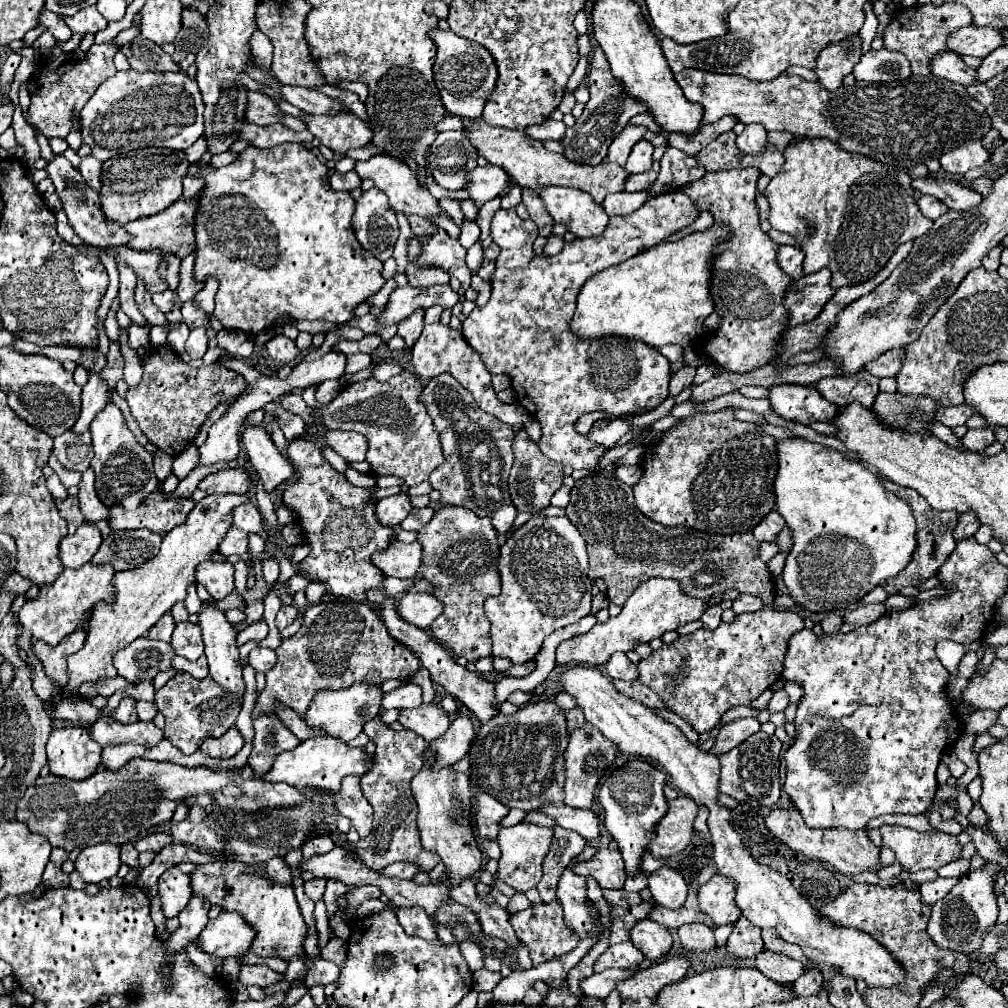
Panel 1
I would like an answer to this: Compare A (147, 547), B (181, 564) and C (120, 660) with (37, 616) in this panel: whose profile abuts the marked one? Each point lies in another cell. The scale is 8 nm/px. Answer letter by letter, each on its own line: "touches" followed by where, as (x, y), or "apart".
A: touches (103, 565)
B: touches (102, 600)
C: apart

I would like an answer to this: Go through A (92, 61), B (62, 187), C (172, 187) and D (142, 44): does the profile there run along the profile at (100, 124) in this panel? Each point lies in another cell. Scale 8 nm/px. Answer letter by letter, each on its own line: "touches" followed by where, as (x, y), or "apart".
A: touches (95, 90)
B: apart
C: touches (143, 147)
D: touches (154, 71)

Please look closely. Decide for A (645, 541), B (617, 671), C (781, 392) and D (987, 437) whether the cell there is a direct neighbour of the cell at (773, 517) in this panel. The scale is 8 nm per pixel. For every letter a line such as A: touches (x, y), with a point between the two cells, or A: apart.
A: touches (755, 537)
B: apart
C: apart
D: apart

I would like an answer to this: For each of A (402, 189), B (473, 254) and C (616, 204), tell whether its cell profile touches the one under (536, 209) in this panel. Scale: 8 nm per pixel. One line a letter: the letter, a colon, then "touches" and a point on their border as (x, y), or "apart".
A: apart
B: apart
C: apart

